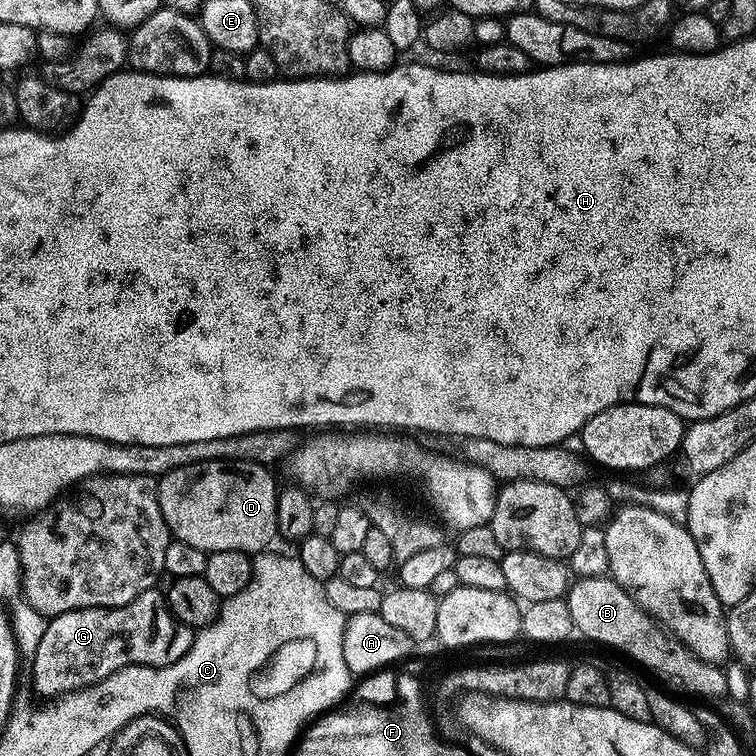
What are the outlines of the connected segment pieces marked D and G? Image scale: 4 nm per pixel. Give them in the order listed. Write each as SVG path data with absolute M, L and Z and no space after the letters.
M207 460L206 462L194 462L190 466L178 466L178 470L170 470L167 474L159 477L156 493L158 494L158 502L162 514L168 523L169 533L175 539L194 546L197 550L206 553L221 552L222 550L238 550L239 552L247 552L249 554L260 554L265 551L264 548L272 539L277 539L276 530L276 493L278 491L278 483L271 476L269 469L262 464L256 464L252 460Z
M159 587L138 594L126 606L79 608L53 616L45 624L48 625L32 656L32 684L38 695L51 698L99 685L131 664L163 670L178 662L192 645L191 635L180 636L181 625L172 616L165 593Z

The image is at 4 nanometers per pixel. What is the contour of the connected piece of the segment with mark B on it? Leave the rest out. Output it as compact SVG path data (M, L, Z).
M607 575L579 577L569 587L566 603L572 627L577 633L581 632L588 640L597 640L600 644L609 644L610 647L625 652L630 659L649 668L661 680L661 685L669 684L664 686L673 693L689 692L692 696L701 696L704 699L701 701L704 702L714 702L710 700L729 695L728 674L720 664L711 664L695 656L681 640L653 620L623 586Z

